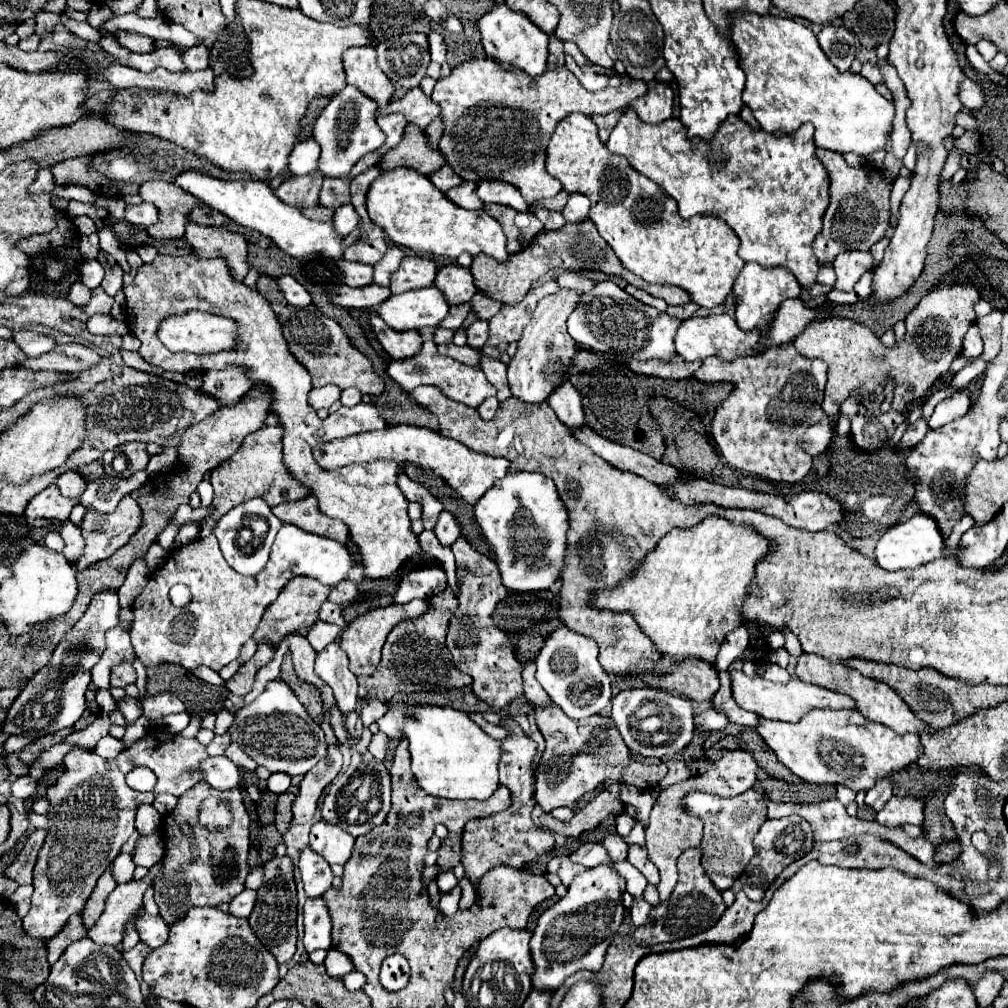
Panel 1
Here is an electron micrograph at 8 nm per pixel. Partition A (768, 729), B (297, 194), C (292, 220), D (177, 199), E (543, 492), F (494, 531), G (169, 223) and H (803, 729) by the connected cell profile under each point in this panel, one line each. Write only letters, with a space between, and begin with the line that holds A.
A H
B
C
D G
E F

